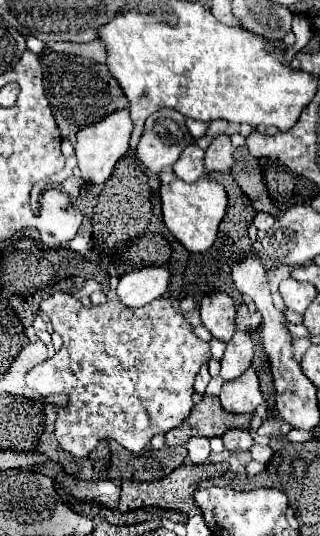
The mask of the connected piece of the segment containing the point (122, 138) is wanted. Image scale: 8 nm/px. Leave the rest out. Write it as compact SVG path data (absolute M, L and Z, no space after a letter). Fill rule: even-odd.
M120 109L120 111L114 111L112 115L104 117L100 123L94 123L92 127L78 131L76 157L78 157L78 167L82 171L82 179L85 184L98 185L110 178L116 161L122 155L126 155L126 151L128 151L128 141L130 141L132 129L134 129L134 123L132 123L130 111Z

